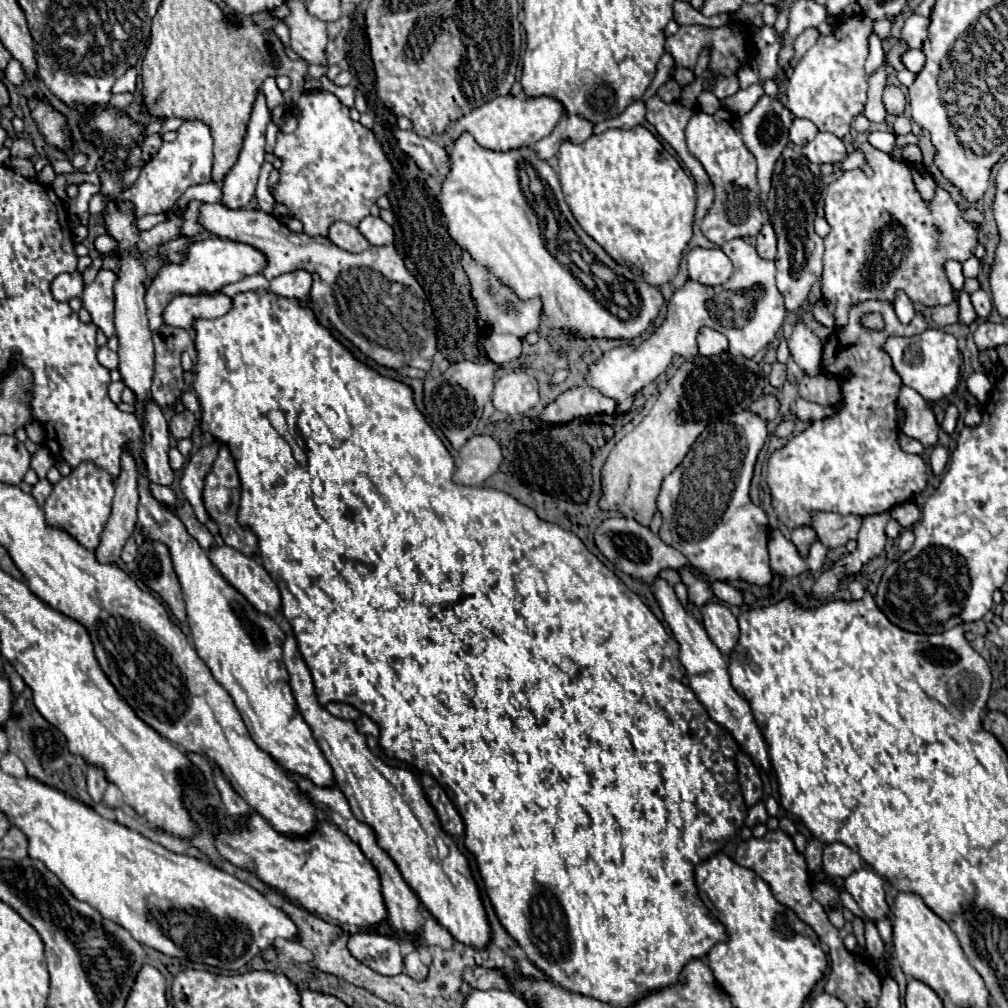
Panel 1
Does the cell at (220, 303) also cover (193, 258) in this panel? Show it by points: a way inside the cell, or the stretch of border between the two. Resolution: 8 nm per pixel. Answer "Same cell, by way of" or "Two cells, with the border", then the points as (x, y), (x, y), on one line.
Two cells, with the border (210, 295), (216, 293), (217, 291), (220, 291)

